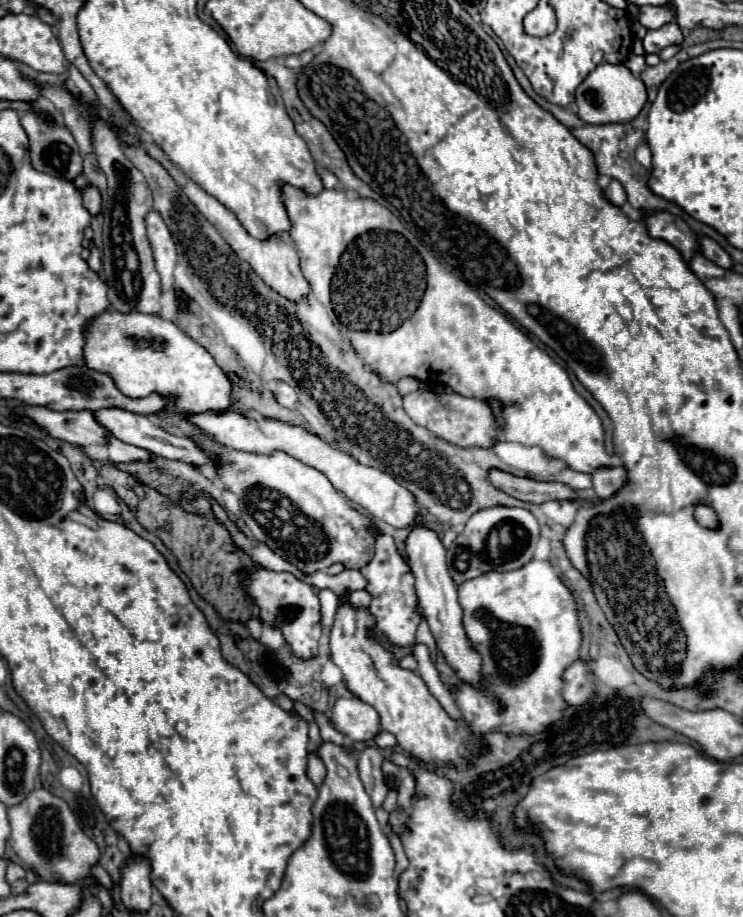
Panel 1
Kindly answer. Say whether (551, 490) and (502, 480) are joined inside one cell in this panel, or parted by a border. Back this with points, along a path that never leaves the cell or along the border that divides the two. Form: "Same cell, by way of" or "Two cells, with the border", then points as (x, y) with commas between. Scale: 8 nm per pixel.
Same cell, by way of (527, 485)

